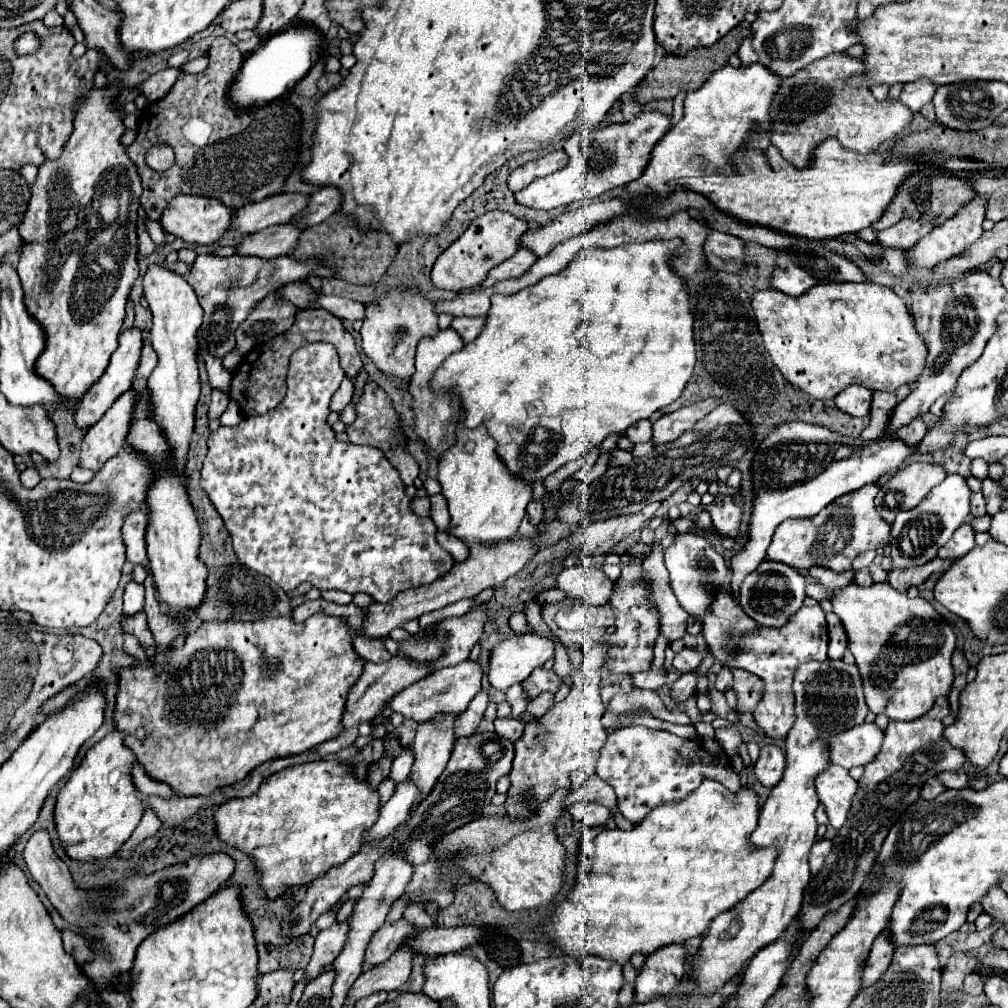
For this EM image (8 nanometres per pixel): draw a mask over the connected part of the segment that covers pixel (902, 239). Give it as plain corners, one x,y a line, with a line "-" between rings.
901,220
897,226
877,232
877,242
881,246
893,246
909,250
913,248
923,236
933,230
933,224
921,224
917,220

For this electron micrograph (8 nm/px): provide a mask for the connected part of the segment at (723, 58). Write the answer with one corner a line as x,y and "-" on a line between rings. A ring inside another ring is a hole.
739,26
737,30
729,32
725,38
721,38
719,42
715,42
713,46
703,46
703,48
695,48
691,52
687,52
685,56
665,56
661,60
661,64
657,68
653,68
647,78
643,80
643,84
637,88
635,92
635,98
639,102
651,102
651,100
659,100
659,98
675,98
675,94
679,90
695,90
699,84
703,84
703,80
699,80
697,76
703,72
703,74
711,74
713,70
719,70
721,66
727,66
727,60
731,54
737,52
737,48
741,46
741,42
749,36
749,26

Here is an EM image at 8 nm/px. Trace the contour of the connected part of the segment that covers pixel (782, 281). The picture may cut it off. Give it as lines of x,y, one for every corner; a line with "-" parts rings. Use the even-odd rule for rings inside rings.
797,246
797,250
779,252
777,270
773,274
773,288
789,296
799,296
799,294
805,294
813,286
831,284
831,282
869,282
869,278
849,258
835,254
827,246
821,246
821,250
809,250
809,246

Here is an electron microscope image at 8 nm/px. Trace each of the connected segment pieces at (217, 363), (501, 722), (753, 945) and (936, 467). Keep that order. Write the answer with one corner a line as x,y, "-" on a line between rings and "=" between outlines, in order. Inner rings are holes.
199,346
197,353
206,363
211,388
219,388
227,392
230,387
231,374
224,369
222,360
210,353
204,352
201,346
=
497,718
494,720
495,732
511,742
515,742
521,736
521,720
517,718
=
843,660
805,662
797,668
793,680
795,692
795,722
787,734
785,756
787,766
783,778
771,788
759,816
759,826
751,834
753,846
769,846
779,842
779,856
773,874
765,884
753,890
733,910
719,914
701,944
701,952
693,960
689,976
699,984
701,994
713,994
723,988
727,980
739,974
747,962
767,946
775,942
787,926
793,922
801,908
803,890
809,884
809,854
817,842
815,810
819,798
815,794
815,778
831,766
829,738
865,722
869,712
863,694
863,678
857,664
845,664
=
913,462
905,468
901,468
877,494
877,510
879,514
893,524
893,518
899,510
911,510
915,508
933,486
943,482
947,476
947,470
941,464
933,462
-
889,492
899,492
901,500
897,508
889,508
885,502
885,496

